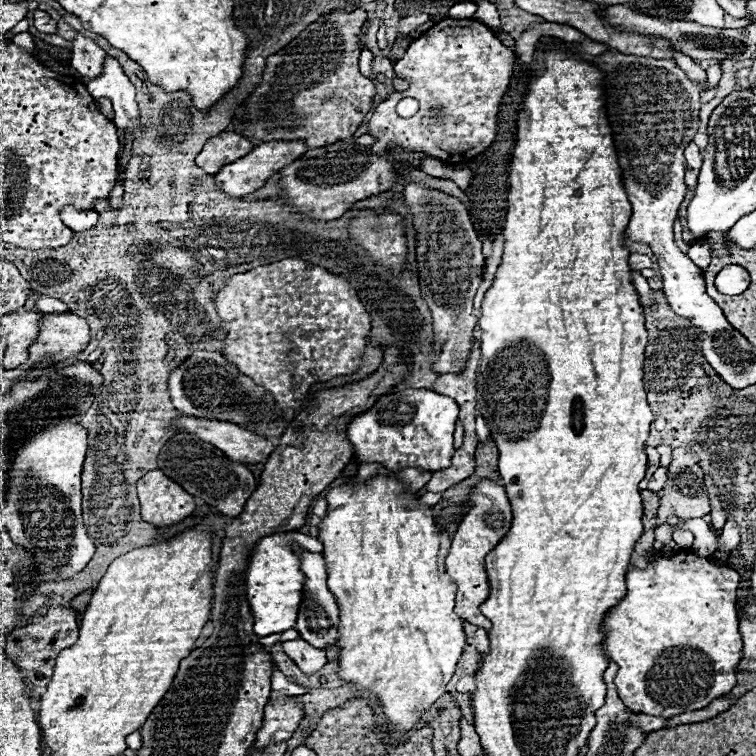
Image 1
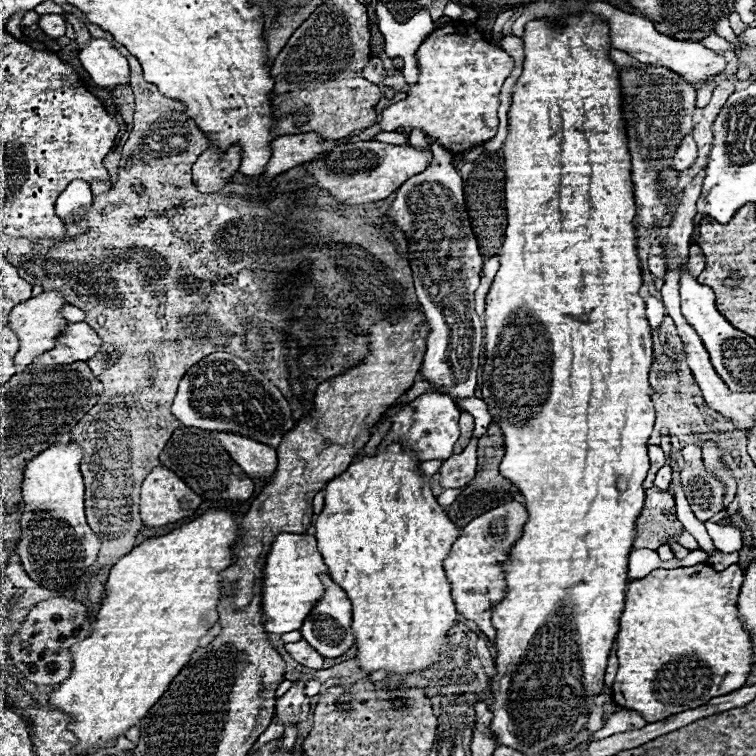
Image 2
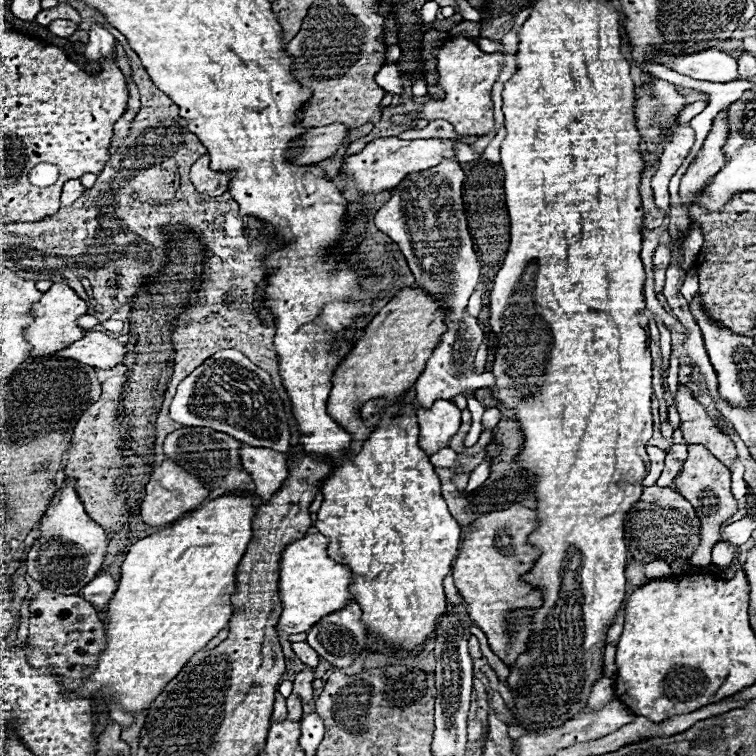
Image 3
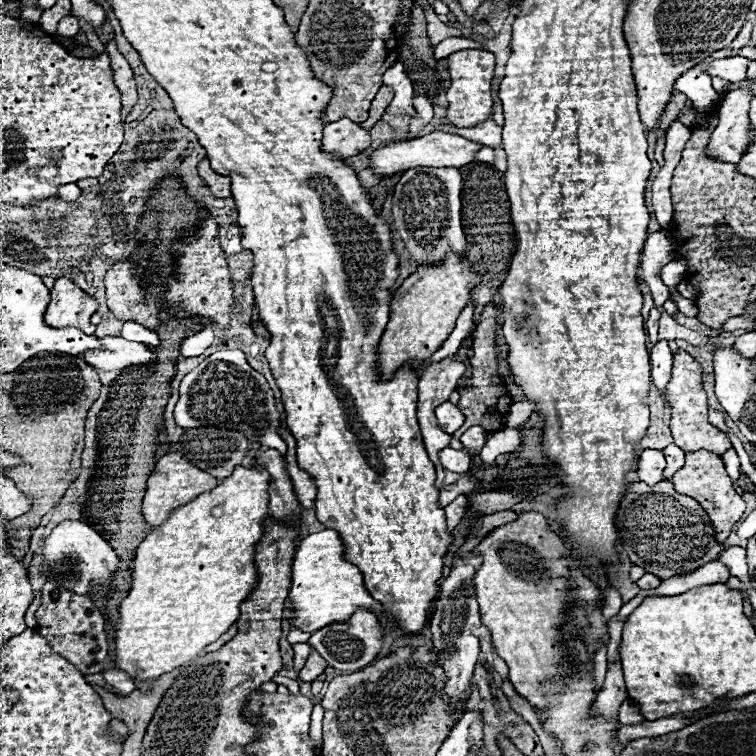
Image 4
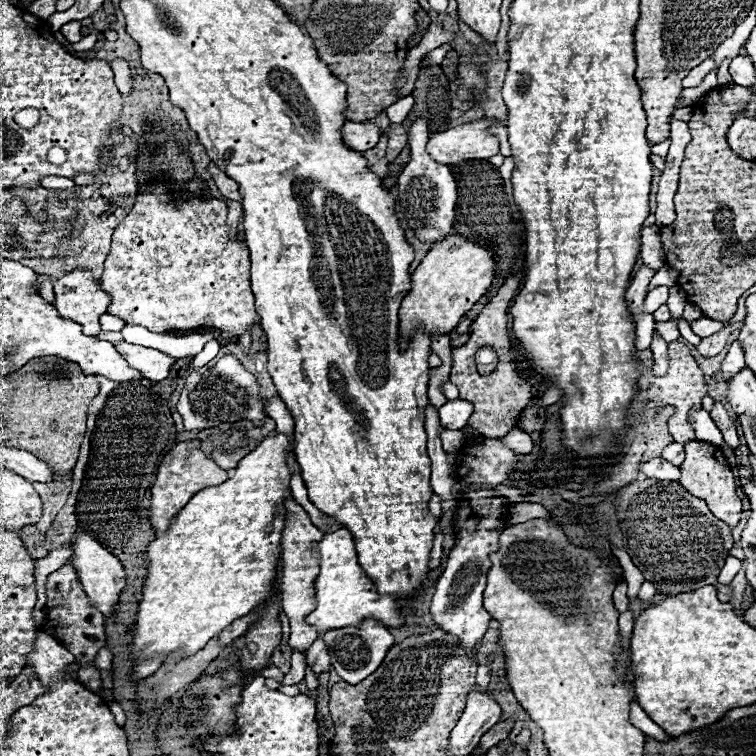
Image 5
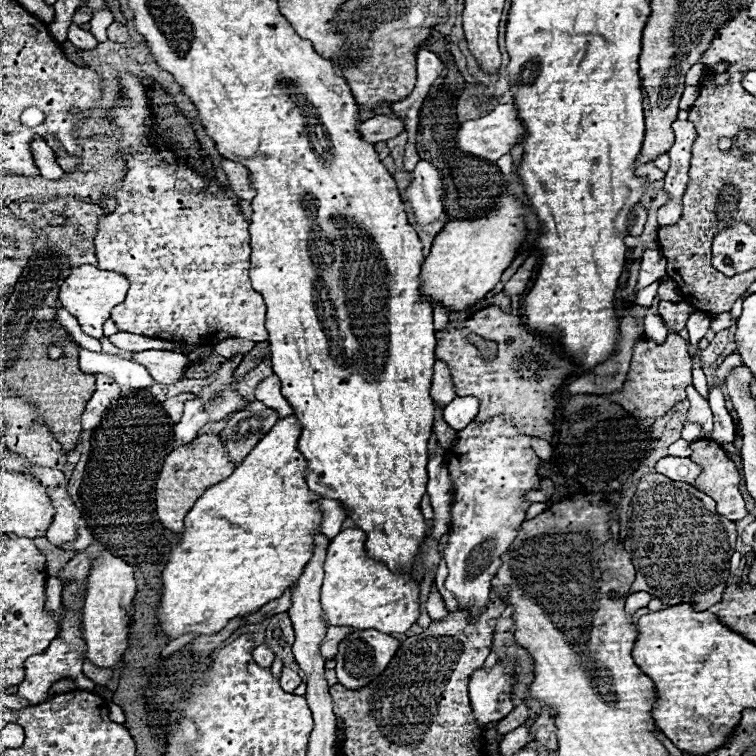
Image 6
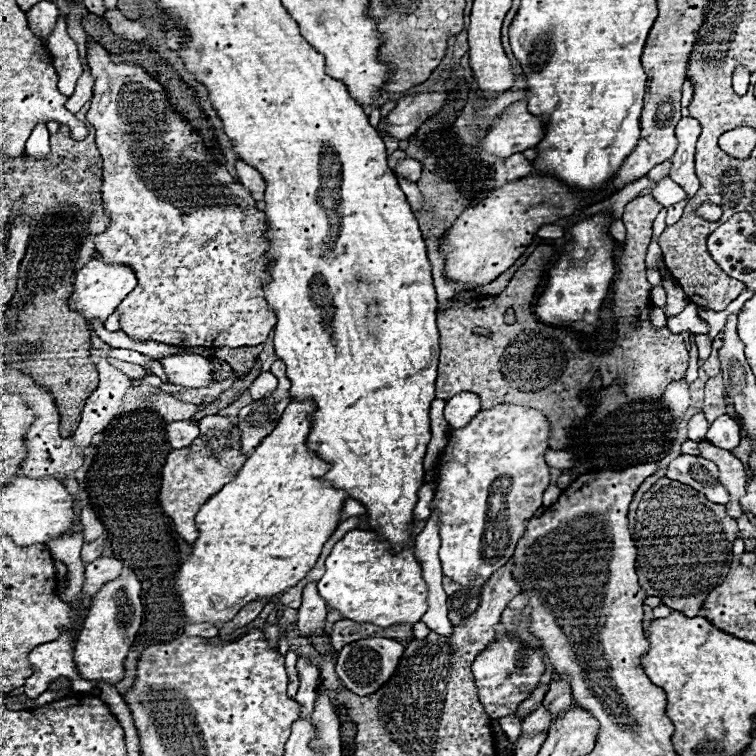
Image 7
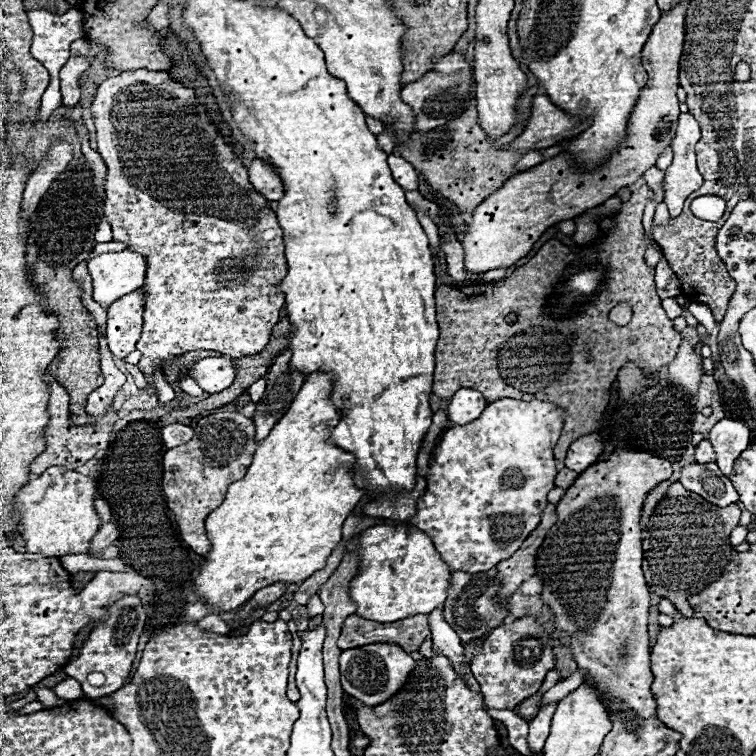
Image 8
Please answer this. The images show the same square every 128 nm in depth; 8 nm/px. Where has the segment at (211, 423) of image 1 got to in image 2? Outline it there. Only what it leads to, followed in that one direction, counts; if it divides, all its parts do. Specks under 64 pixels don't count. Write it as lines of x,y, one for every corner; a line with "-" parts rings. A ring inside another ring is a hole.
214,432
214,436
222,442
222,446
232,454
234,462
254,480
268,482
272,474
276,472
276,450
272,446
260,444
250,438
242,438
238,434
226,434
226,432

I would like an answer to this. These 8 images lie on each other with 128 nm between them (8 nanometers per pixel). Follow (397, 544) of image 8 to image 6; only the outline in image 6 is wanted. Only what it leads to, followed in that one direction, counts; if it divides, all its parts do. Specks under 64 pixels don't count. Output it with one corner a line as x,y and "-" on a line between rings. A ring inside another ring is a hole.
358,528
342,530
336,538
332,538
324,562
324,584
322,584
322,610
328,626
352,626
356,630
378,630
384,634
406,632
412,624
416,624
420,616
420,586
414,578
414,572
392,572
384,568
382,562
370,558
366,554
366,534

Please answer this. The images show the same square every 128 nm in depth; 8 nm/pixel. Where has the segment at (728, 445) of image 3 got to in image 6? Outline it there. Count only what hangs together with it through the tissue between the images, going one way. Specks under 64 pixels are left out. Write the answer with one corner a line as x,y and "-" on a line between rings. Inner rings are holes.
668,334
662,344
656,344
648,340
646,336
640,336
632,350
632,370
628,370
626,388
627,397
633,395
633,380
636,381
636,418
640,420
656,420
664,416
676,402
682,402
686,398
684,388
692,382
692,362
688,354
686,340
678,334

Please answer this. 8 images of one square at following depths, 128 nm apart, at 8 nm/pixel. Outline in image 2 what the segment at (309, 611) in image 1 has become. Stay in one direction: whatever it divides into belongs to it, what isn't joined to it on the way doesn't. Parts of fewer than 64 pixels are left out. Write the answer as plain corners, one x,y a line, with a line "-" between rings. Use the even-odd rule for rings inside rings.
328,574
320,576
324,586
326,586
326,594
324,598
312,608
312,612
308,614
306,622
302,624
300,632
304,636
304,640
316,650
320,652
324,658
338,658
342,654
346,654
352,646
354,646
354,634
352,634
352,602
350,598
344,594
344,590
340,590
340,586
336,586

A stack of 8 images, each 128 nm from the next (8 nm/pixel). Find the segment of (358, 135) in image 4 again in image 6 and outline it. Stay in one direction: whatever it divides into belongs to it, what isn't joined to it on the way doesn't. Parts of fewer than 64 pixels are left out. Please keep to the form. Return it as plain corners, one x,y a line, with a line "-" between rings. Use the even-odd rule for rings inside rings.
380,114
380,116
374,116
366,122
362,122
358,130
360,130
362,138
368,142
382,142
382,140
390,140
390,138
396,138
398,134
402,134
404,120
398,114
392,114
392,116

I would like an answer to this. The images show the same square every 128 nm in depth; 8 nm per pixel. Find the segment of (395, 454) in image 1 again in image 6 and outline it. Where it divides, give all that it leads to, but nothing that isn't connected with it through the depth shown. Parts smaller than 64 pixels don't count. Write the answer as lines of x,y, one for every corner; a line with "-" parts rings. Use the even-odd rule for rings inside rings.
456,396
446,408
444,408
444,420
448,422
450,428
462,430
468,426
478,414
478,398
474,396

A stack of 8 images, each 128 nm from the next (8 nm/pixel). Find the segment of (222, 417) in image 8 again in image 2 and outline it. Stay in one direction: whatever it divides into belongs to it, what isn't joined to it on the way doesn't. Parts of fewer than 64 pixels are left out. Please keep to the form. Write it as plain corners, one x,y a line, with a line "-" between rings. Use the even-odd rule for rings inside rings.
156,466
142,484
140,516
146,526
164,526
196,512
202,498
166,466

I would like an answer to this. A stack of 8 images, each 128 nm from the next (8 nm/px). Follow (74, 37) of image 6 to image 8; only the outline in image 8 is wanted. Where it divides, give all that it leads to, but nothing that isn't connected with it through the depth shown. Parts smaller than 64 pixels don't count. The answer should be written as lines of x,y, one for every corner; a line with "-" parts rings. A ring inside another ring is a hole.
132,70
132,72
122,72
114,78
104,80
98,86
98,92
94,96
94,102
90,106
92,118
96,124
96,134
98,134
98,152
102,160
106,162
106,200
104,200
104,216
112,226
114,240
126,242
128,250
140,252
142,256
148,258
148,270
146,270
146,280
144,280
144,326
142,326
142,336
136,344
136,348
144,354
138,368
144,372
148,386
146,390
150,394
156,394
154,386
154,370
160,368
164,370
174,358
194,352
194,350
218,350
224,356
230,358
242,358
242,356
254,356
260,354
270,340
272,328
274,328
280,310
284,308
284,292
276,290
276,284
284,280
284,274
288,274
288,264
284,258
284,242
282,242
282,230
276,218
276,212
270,208
270,202
262,198
260,192
248,182
248,168
244,164
244,154
236,152
228,142
218,134
216,124
206,114
206,108
198,104
198,98
194,94
194,88
182,86
180,82
172,80
168,72
154,72
154,70
-
176,210
214,210
214,216
204,216
206,212
176,212

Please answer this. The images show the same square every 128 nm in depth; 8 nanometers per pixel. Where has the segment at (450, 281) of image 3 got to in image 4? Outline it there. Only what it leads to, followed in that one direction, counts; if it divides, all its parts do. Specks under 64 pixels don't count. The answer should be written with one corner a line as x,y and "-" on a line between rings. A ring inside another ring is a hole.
410,168
394,186
392,224
406,242
410,258
420,264
436,264
446,252
466,252
466,240
460,222
460,192
462,176
458,168
-
450,356
450,358
444,358
444,360
436,362
436,364
430,364
430,366
424,370
424,374
420,376
420,382
418,382
418,392
420,392
420,396
418,396
418,420
420,420
420,430
422,430
422,436
424,436
426,450
428,450
428,454
430,454
430,460
432,460
434,466
436,466
436,486
438,486
438,488
442,488
445,478
445,469
442,468
440,462
438,462
438,452
449,445
451,435
442,432
442,430
436,426
436,414
434,414
434,410
436,410
436,406
438,406
440,402
446,402
446,400
448,400
450,392
456,390
458,380
462,378
464,372
466,372
466,364
464,364
462,360
458,360
456,356
-
472,426
462,434
460,441
470,452
478,453
486,444
486,432
480,426

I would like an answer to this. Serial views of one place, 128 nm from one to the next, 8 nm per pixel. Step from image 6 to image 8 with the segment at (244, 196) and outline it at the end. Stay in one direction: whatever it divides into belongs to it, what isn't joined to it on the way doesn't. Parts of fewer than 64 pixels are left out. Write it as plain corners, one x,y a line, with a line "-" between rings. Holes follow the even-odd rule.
256,158
248,166
248,174
250,174
250,182
254,184
254,188
266,200
280,200
280,194
284,194
284,182
280,182
280,176
274,174
268,162
260,162
260,158

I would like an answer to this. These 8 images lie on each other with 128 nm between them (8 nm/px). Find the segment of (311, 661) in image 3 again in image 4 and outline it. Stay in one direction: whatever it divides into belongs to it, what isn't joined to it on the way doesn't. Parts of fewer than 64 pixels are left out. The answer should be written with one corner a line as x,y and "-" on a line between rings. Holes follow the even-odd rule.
294,644
292,648
294,648
294,670
300,672
312,650
310,650
310,644

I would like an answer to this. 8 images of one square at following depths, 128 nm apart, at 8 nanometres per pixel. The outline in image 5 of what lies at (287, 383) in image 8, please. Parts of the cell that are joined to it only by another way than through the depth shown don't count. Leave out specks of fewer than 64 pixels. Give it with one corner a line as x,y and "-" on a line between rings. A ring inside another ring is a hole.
266,418
264,426
252,426
252,422
226,422
202,430
198,440
202,442
202,450
208,458
214,458
220,468
232,470
238,466
240,458
254,450
258,442
264,440
264,436
274,428
272,418

